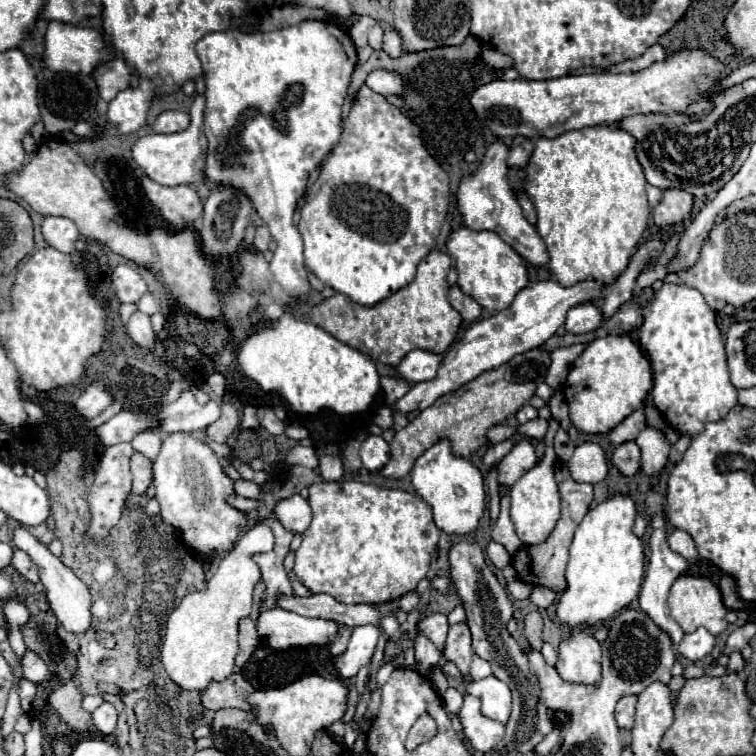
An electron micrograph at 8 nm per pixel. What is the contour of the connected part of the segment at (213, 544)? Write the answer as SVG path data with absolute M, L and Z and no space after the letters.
M189 433L169 435L153 463L153 473L155 499L161 505L159 515L165 525L179 531L187 549L201 553L205 559L215 559L235 547L239 535L249 523L249 513L227 503L227 497L235 495L233 481L205 441L199 441Z

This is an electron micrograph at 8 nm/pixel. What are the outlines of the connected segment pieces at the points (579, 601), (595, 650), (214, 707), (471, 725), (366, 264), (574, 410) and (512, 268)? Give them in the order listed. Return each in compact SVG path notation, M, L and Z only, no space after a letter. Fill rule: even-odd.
M617 495L593 507L579 523L569 547L567 589L557 601L557 619L571 627L597 627L625 609L637 595L645 573L645 553L639 537L633 535L637 509L631 497Z
M577 633L571 635L567 641L559 645L559 661L555 667L561 675L561 679L569 683L583 683L583 685L595 685L601 679L601 645L595 641L593 635Z
M233 673L221 683L211 683L203 691L201 703L211 711L219 711L227 707L239 707L243 711L249 711L251 703L247 703L247 695L251 693L253 693L253 687L239 673Z
M465 695L465 703L459 713L459 719L461 719L467 739L481 753L493 749L503 739L505 725L495 723L493 719L487 719L485 715L481 715L481 703L479 699L471 695Z
M363 85L353 101L353 107L349 111L349 117L345 119L345 127L341 133L341 139L337 143L337 147L333 149L331 157L327 159L327 163L321 167L315 183L309 187L305 203L301 207L301 219L299 219L299 233L303 237L303 247L305 247L305 263L309 265L309 269L329 287L333 287L335 291L347 295L351 301L361 303L361 305L375 305L379 301L383 301L385 297L393 295L395 291L399 291L401 287L409 285L415 277L417 265L419 261L435 247L437 237L441 233L441 225L445 221L447 215L447 207L449 207L449 177L445 173L445 169L437 163L437 159L427 151L427 147L423 145L421 139L421 131L419 127L409 121L401 109L397 109L395 105L391 105L383 95L371 91L369 87Z
M603 337L587 345L575 359L561 391L569 403L571 421L577 429L583 433L607 433L627 415L643 407L651 387L651 365L641 347L629 337Z
M459 227L447 241L447 253L455 259L459 273L457 285L461 287L461 291L473 297L489 315L503 311L503 307L507 307L507 303L515 299L515 291L521 291L529 281L523 257L493 231L471 231Z

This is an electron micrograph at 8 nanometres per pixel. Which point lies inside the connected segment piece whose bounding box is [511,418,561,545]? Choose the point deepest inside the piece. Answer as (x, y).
(534, 498)

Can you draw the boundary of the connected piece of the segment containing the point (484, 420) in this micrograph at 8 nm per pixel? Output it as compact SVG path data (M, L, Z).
M531 349L523 355L515 355L511 361L499 365L499 369L481 373L477 379L465 383L461 389L439 397L431 407L427 407L413 421L409 421L407 427L395 433L391 441L391 459L387 467L379 471L379 475L395 479L405 477L413 469L417 457L441 439L451 441L455 455L469 457L473 451L481 447L489 427L513 415L527 399L533 397L537 383L545 379L549 363L549 353L541 349Z

